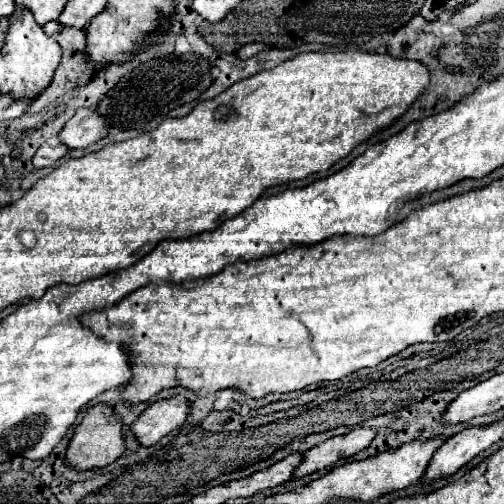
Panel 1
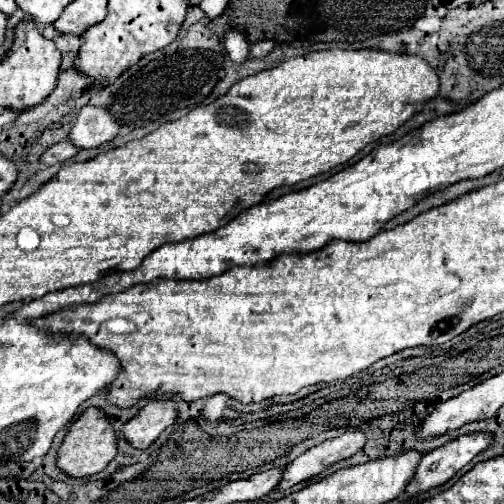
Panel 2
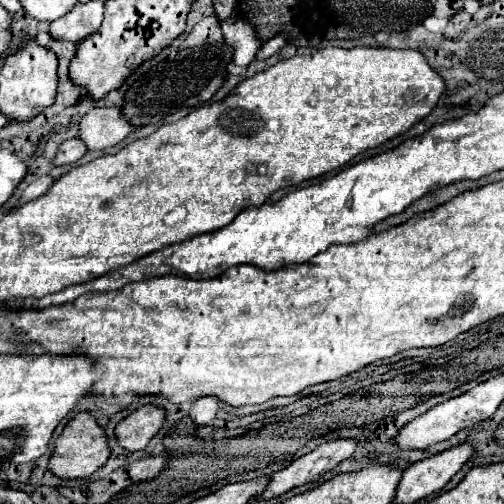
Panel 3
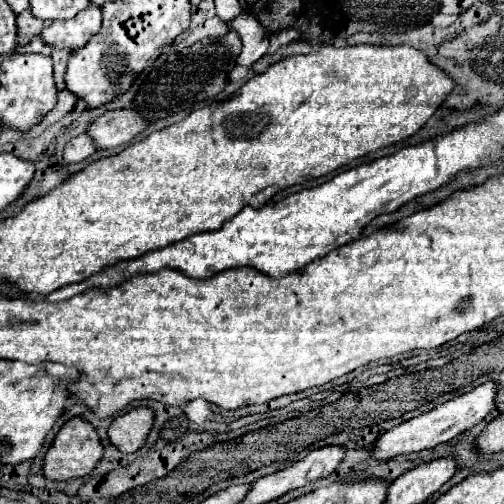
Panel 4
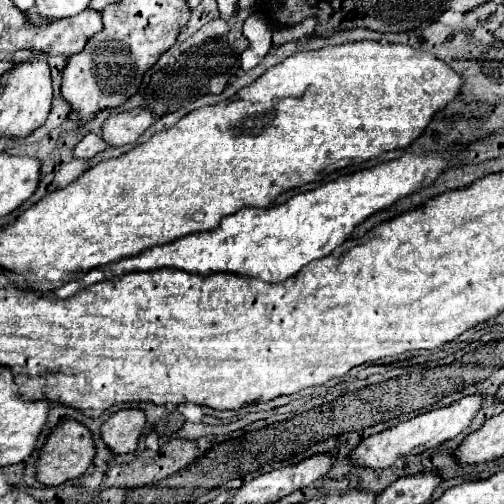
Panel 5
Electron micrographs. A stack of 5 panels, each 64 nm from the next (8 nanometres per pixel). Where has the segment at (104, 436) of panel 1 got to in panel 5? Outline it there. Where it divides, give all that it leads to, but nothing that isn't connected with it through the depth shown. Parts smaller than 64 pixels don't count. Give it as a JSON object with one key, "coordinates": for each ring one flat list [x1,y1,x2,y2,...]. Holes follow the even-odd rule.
{"coordinates":[[66,420,54,428,54,432,48,436,48,440,40,452,40,458,36,464,38,480,46,486,58,486,68,480,74,480,92,466,94,456,96,456,96,446,94,446,92,432,78,420]]}

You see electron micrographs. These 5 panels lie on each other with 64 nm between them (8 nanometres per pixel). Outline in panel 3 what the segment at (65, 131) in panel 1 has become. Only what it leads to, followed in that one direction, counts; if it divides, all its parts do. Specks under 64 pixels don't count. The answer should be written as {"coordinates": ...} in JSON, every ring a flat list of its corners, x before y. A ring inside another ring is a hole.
{"coordinates":[[92,108,80,122,78,138,88,150,104,150,122,142,132,126,120,116,118,108]]}

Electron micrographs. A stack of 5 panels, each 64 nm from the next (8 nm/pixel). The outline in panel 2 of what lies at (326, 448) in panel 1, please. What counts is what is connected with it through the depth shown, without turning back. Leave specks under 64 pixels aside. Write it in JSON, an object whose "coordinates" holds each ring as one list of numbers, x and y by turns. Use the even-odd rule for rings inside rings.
{"coordinates":[[360,430,354,432,346,432,338,438,326,440,310,450,306,450,302,456,298,456,284,472,282,482,278,484,278,488,286,490,292,488,294,484,314,478,320,472,324,472,328,466,354,456,358,450,362,450,362,446,366,444,366,434]]}

